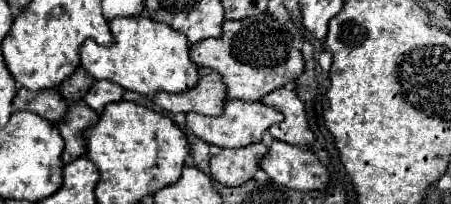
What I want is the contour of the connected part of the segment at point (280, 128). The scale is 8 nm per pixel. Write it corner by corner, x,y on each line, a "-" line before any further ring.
283,86
275,92
269,92
267,96
263,96
261,102
275,108
277,112
281,112
285,116
283,122
273,124
269,128
269,134
275,140
283,140
283,142
289,142
295,146
309,146
315,140
313,132
307,126
305,108
303,108
303,104
297,98
293,88

